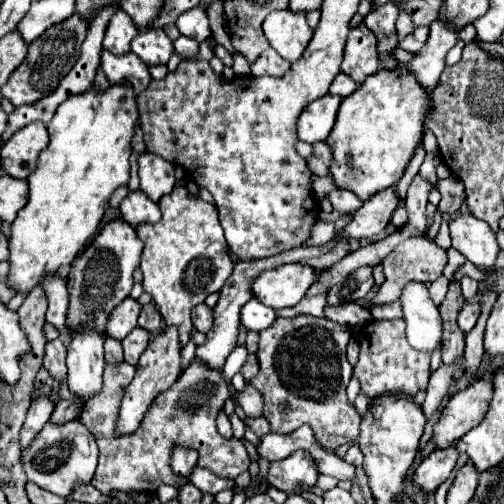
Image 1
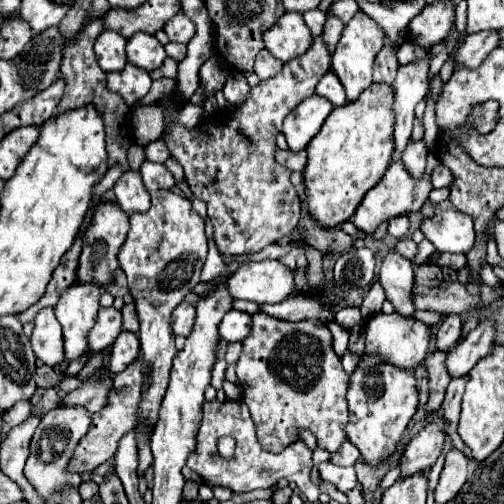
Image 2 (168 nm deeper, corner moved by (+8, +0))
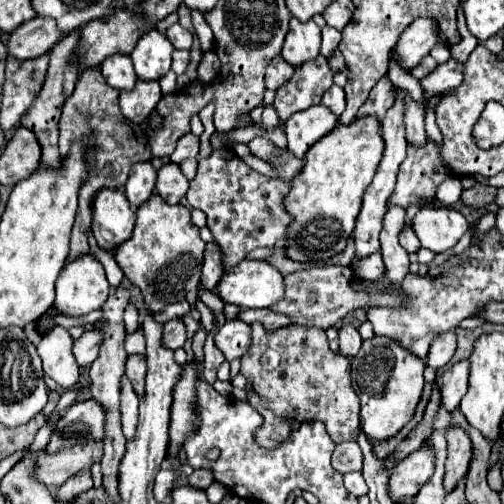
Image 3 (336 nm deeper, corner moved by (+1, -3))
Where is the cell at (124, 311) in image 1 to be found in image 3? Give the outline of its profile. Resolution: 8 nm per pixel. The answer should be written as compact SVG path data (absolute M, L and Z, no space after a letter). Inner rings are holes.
M87 331L75 341L73 353L75 353L75 359L77 359L77 363L81 367L83 365L91 365L97 359L101 341L103 341L103 333L101 331Z

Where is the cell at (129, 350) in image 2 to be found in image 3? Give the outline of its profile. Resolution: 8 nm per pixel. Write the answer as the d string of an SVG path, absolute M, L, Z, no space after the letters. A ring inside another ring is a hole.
M129 355L127 363L125 363L125 375L129 377L129 381L133 383L133 389L139 397L143 397L143 389L145 389L145 355Z

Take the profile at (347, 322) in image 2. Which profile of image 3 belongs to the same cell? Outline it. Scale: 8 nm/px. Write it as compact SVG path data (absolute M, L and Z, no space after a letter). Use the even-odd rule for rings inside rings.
M345 323L345 325L339 329L339 343L341 343L339 353L341 353L341 355L351 355L351 357L353 357L353 355L361 349L363 339L361 339L357 327Z

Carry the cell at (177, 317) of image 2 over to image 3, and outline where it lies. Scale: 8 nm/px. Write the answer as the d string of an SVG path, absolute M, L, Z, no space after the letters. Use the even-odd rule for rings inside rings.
M175 317L171 321L165 323L165 345L169 349L177 349L183 347L187 341L187 327L183 323L183 319Z

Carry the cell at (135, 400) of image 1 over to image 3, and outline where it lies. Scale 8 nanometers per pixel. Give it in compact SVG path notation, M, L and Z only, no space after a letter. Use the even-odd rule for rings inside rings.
M95 439L87 445L75 445L75 449L61 449L55 455L41 453L37 459L37 479L47 487L59 487L69 477L83 469L91 469L103 457L103 441Z

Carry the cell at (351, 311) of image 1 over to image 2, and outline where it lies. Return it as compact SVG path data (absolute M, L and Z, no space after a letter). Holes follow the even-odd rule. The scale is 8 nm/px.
M288 296L284 302L260 306L260 312L286 322L300 322L300 320L318 318L322 308L324 306L318 300L304 298L304 296Z

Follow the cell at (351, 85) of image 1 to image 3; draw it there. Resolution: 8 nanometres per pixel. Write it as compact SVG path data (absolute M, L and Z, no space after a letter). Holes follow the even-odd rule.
M331 85L331 87L323 93L321 103L323 103L325 107L329 107L329 109L339 117L339 115L343 113L343 109L345 109L345 93L343 93L343 87Z

